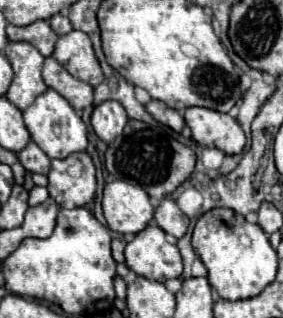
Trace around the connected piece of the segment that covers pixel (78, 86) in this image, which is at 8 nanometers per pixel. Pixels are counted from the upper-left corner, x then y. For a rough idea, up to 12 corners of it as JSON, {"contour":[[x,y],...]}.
{"contour":[[56,59],[44,61],[44,83],[76,111],[92,105],[92,87]]}

